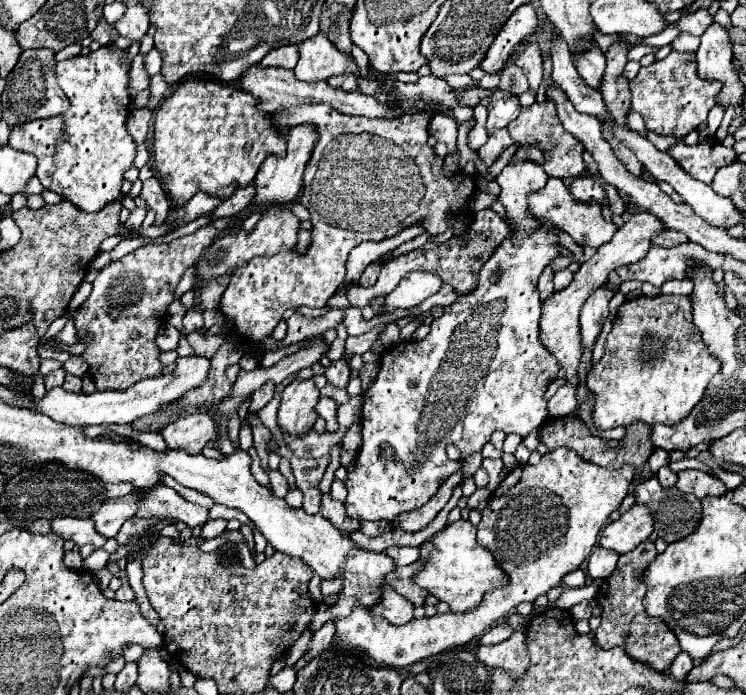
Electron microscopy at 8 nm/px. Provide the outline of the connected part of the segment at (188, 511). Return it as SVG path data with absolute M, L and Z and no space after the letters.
M161 484L151 490L141 490L137 518L177 518L187 526L197 526L207 520L207 508L187 502L173 488Z

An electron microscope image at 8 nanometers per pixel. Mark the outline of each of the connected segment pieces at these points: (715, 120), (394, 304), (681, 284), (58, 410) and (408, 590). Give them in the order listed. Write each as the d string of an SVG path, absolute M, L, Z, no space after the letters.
M715 105L709 112L707 117L707 127L700 131L699 141L705 140L705 138L712 138L715 136L717 129L719 128L723 116L724 110L720 107Z
M409 272L399 286L387 294L385 298L385 306L383 312L375 312L375 316L379 314L389 314L395 312L399 308L413 308L417 304L421 304L425 298L433 296L439 288L441 288L441 278L437 278L435 274L425 274L425 272Z
M687 278L683 280L669 280L661 286L663 294L689 294L693 290L693 282L687 282Z
M189 356L177 360L177 370L173 374L163 374L157 378L145 378L125 390L105 390L105 392L69 392L61 386L47 390L41 400L33 400L33 408L55 422L61 422L65 426L93 426L93 424L129 424L135 422L141 416L157 412L163 404L169 404L177 398L181 398L185 392L201 386L205 382L209 370L209 360L201 356Z
M417 560L409 566L397 566L397 570L391 571L387 574L385 582L395 588L395 592L399 592L401 596L405 596L409 602L413 602L415 606L423 606L425 604L425 598L427 598L427 590L425 588L419 588L413 578L417 572L421 572L421 568L425 566L425 560Z

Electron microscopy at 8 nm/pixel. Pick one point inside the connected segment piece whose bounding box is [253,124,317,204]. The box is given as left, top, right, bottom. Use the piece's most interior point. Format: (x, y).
(278, 182)

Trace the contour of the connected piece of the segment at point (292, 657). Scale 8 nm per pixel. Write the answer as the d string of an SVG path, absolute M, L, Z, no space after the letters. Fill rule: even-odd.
M306 629L302 635L299 637L297 642L288 651L288 658L286 660L286 666L290 664L295 664L304 654L304 650L310 641L312 632Z

